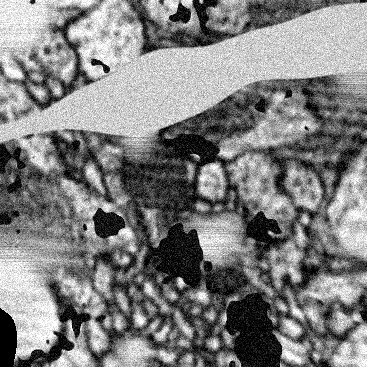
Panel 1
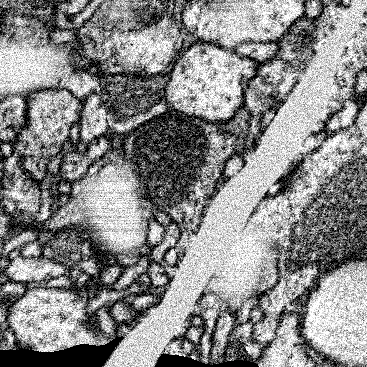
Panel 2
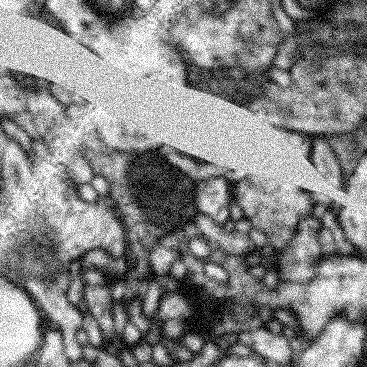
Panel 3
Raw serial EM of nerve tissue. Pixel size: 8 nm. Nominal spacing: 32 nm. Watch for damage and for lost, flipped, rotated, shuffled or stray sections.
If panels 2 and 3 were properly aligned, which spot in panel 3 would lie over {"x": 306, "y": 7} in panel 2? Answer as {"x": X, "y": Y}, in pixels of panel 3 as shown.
{"x": 45, "y": 0}

